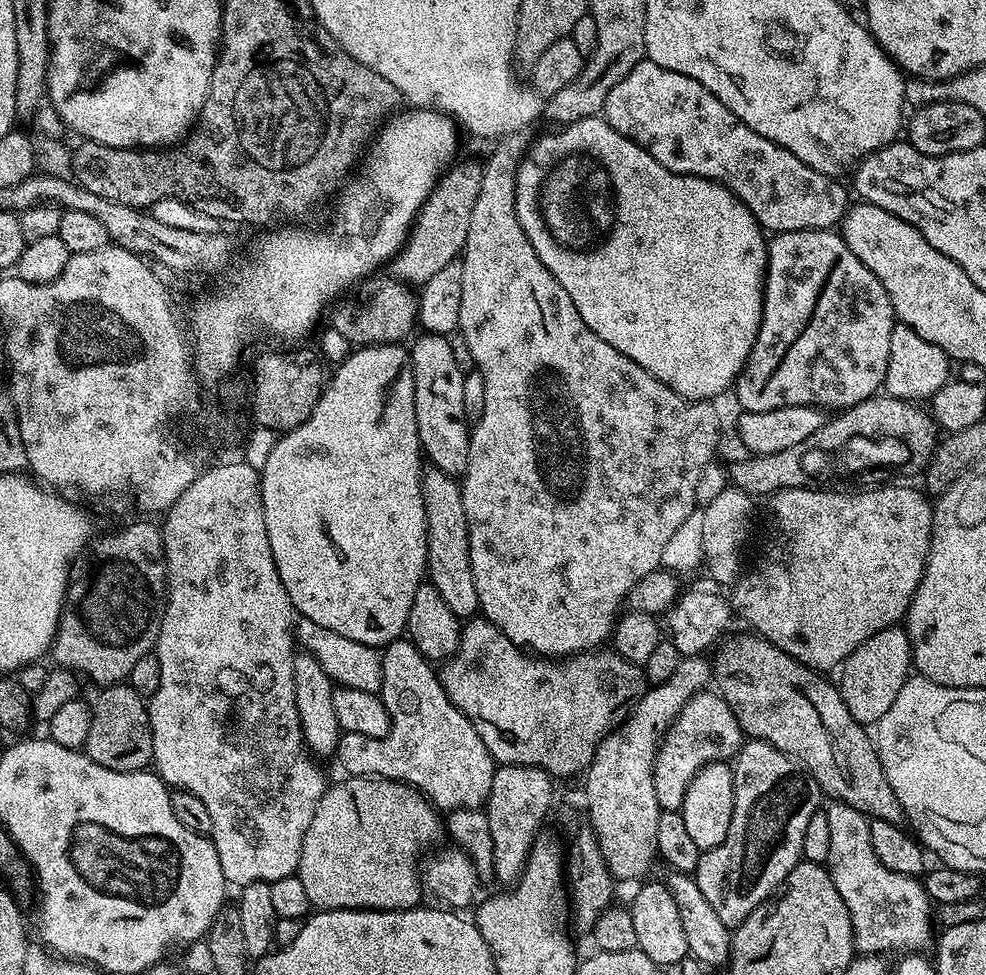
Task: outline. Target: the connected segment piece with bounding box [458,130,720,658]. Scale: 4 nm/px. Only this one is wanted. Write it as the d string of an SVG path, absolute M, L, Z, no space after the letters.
M524 130L511 132L508 136L499 137L491 145L491 148L493 147L492 153L489 154L488 160L483 161L482 190L478 190L478 202L474 202L474 214L470 214L470 230L466 234L466 242L464 243L462 259L460 260L460 265L462 266L462 300L458 310L458 322L460 323L458 335L464 339L466 346L470 346L472 363L482 374L484 385L486 386L486 402L470 428L468 461L460 484L460 493L462 494L462 506L466 506L466 522L468 523L468 537L470 538L470 566L474 574L474 586L478 590L478 602L480 603L480 612L483 619L489 620L494 626L498 626L498 630L502 630L502 634L506 634L506 638L510 638L510 642L514 642L519 648L523 648L529 653L545 658L567 658L575 656L578 652L591 652L599 649L603 645L600 643L603 640L607 641L611 637L634 582L639 582L641 578L646 578L646 574L657 571L661 567L660 559L662 558L662 550L666 550L666 542L670 542L670 537L674 534L674 530L678 530L678 526L682 526L682 522L686 522L686 518L690 518L690 514L697 511L698 505L694 494L694 486L698 486L698 474L702 474L702 470L707 464L713 463L715 456L712 455L715 454L716 443L720 440L720 416L716 413L715 407L717 405L715 403L707 400L687 400L682 398L682 394L678 394L674 390L670 390L670 386L658 382L658 378L654 378L654 374L642 370L642 366L638 366L638 362L626 358L626 354L618 354L618 350L614 350L614 346L610 346L610 342L602 342L602 338L598 338L598 334L594 334L594 330L590 330L586 326L586 322L582 322L582 314L578 314L574 302L570 302L570 294L566 294L566 290L562 290L558 278L554 278L554 274L550 274L550 270L546 270L546 266L542 266L542 258L538 258L538 254L534 254L534 246L530 246L530 242L522 230L522 222L518 222L518 214L516 213L516 175L520 169L521 159L530 143L530 136L527 136L527 134L528 132Z

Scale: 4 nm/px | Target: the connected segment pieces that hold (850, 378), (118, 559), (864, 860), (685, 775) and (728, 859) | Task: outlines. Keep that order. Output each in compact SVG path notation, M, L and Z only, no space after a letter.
M807 228L806 230L775 233L768 240L762 322L754 346L748 355L748 360L744 363L744 369L736 377L734 385L736 400L741 404L739 407L746 412L761 412L762 410L778 410L784 404L786 406L811 404L812 407L821 410L829 410L828 408L843 410L862 402L866 398L877 395L884 387L886 365L890 362L890 334L897 322L896 311L892 308L892 303L882 286L882 282L878 282L878 278L874 278L874 274L870 274L870 270L866 270L866 266L862 266L860 259L850 250L850 246L846 246L844 237L840 235L839 231Z
M140 518L137 524L128 524L117 532L97 535L72 561L68 591L64 594L64 606L60 609L60 623L56 625L56 639L52 641L50 656L60 663L57 665L61 669L80 678L85 676L96 686L127 681L138 658L149 655L156 647L166 599L164 534L148 520L151 519Z
M839 802L829 803L826 811L830 818L830 854L826 867L838 894L842 894L842 902L846 902L846 910L850 910L852 933L856 943L856 952L860 954L916 954L934 940L934 905L917 877L903 876L894 870L886 870L882 862L878 862L878 854L874 854L874 842L870 842L870 820L864 813L854 810L854 806L846 806Z
M705 690L692 696L664 733L660 748L656 751L654 766L654 794L663 811L680 811L682 793L688 789L690 781L708 765L706 756L710 754L710 736L714 736L714 726L720 726L722 701L723 698L716 690Z
M765 740L743 741L740 753L736 756L736 764L731 765L734 782L734 810L730 818L730 830L726 830L726 838L718 846L707 849L701 855L694 873L698 890L706 897L706 902L714 906L718 918L729 926L741 924L744 917L754 911L761 902L776 891L776 887L799 864L804 851L802 837L806 835L806 825L810 818L821 807L822 793L814 777L809 776L795 760L791 760L785 752L770 746Z

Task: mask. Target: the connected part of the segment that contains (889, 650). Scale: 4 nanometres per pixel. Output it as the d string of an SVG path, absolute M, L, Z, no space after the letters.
M893 626L886 630L878 630L862 646L858 646L839 665L840 680L838 687L842 702L846 702L846 710L859 724L874 726L890 710L894 698L898 698L898 690L908 680L913 671L912 644L908 640L908 633L903 627Z

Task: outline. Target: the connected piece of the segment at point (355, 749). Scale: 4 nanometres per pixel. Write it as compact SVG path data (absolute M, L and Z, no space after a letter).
M407 638L395 640L393 644L387 645L387 647L383 649L380 665L382 666L382 686L380 687L378 695L380 699L383 700L386 710L390 714L392 725L390 726L390 730L381 738L381 740L366 738L362 734L350 734L349 732L341 735L334 756L335 759L340 759L341 766L346 770L345 773L347 773L348 776L374 776L386 780L402 780L404 783L411 784L412 787L423 792L424 795L432 801L433 805L440 810L451 810L453 808L480 808L481 806L487 805L490 786L494 782L494 774L496 773L498 765L496 761L493 760L492 755L486 750L482 738L478 738L478 730L474 730L474 726L466 718L466 714L459 712L450 702L450 698L446 694L446 690L440 681L437 669L433 667L430 661L426 659L414 645L412 645L412 641Z

